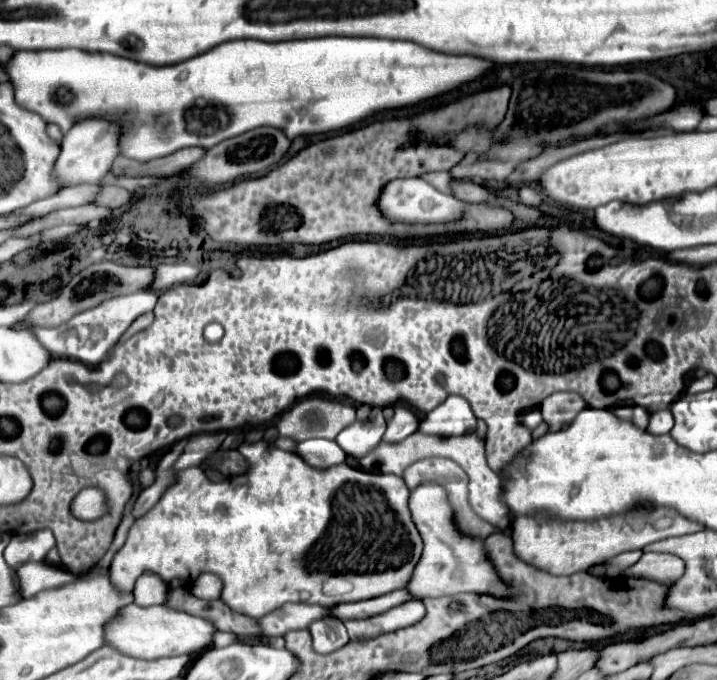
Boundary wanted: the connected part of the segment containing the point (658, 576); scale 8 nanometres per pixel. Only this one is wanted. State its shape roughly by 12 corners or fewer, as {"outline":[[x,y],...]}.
{"outline":[[642,553],[624,577],[674,583],[684,561],[668,553]]}

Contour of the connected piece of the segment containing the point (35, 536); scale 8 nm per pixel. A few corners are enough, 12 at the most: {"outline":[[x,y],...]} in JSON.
{"outline":[[48,529],[12,537],[4,559],[18,569],[30,561],[44,561],[54,547]]}

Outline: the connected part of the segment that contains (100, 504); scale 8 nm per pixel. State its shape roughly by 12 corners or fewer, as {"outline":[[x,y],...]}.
{"outline":[[82,489],[72,513],[78,519],[98,519],[106,513],[104,493]]}

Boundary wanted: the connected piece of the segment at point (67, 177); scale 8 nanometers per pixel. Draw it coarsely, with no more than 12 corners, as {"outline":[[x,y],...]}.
{"outline":[[78,121],[60,143],[58,187],[98,183],[118,157],[118,125]]}

